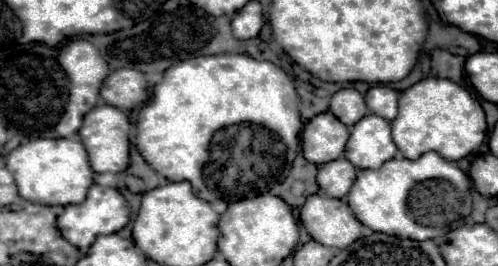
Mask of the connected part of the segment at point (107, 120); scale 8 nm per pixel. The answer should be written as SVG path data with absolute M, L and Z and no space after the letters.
M96 106L84 116L80 128L80 140L86 146L90 166L94 172L122 172L128 168L130 160L130 120L128 116L114 106Z

